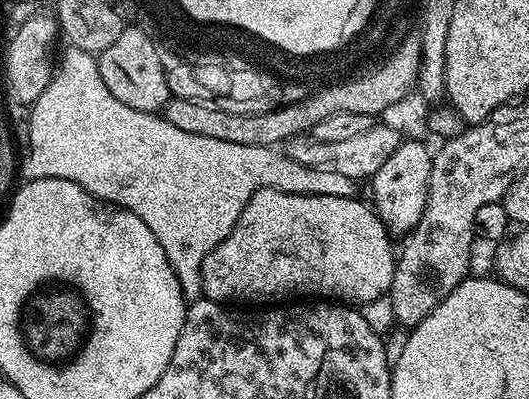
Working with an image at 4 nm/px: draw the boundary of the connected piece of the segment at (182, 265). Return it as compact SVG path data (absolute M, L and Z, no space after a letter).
M71 47L65 48L65 50L65 53L63 50L62 56L55 66L52 82L48 84L46 91L42 91L42 95L38 95L36 102L30 106L29 113L32 114L28 117L28 158L25 161L23 158L22 161L23 176L28 179L37 177L70 179L74 183L78 183L78 187L82 187L90 195L94 195L99 201L109 201L111 205L120 205L124 209L130 210L134 215L138 215L138 219L142 219L142 223L146 223L146 227L150 227L150 231L154 231L154 239L158 239L158 243L162 243L162 251L166 251L166 259L182 287L185 298L196 299L201 296L202 263L206 259L206 255L210 251L214 251L214 247L218 247L218 243L222 243L222 239L226 239L226 235L230 235L230 231L234 231L246 203L250 203L250 199L260 189L281 189L294 195L357 196L357 182L351 181L346 175L341 175L335 171L318 171L315 167L302 167L302 163L294 163L294 159L290 159L287 153L279 148L271 145L226 143L226 139L210 139L207 135L190 135L190 131L181 131L162 115L138 111L134 107L126 107L126 103L114 99L114 95L110 95L110 89L106 87L106 83L102 83L98 71L98 60L93 54Z

